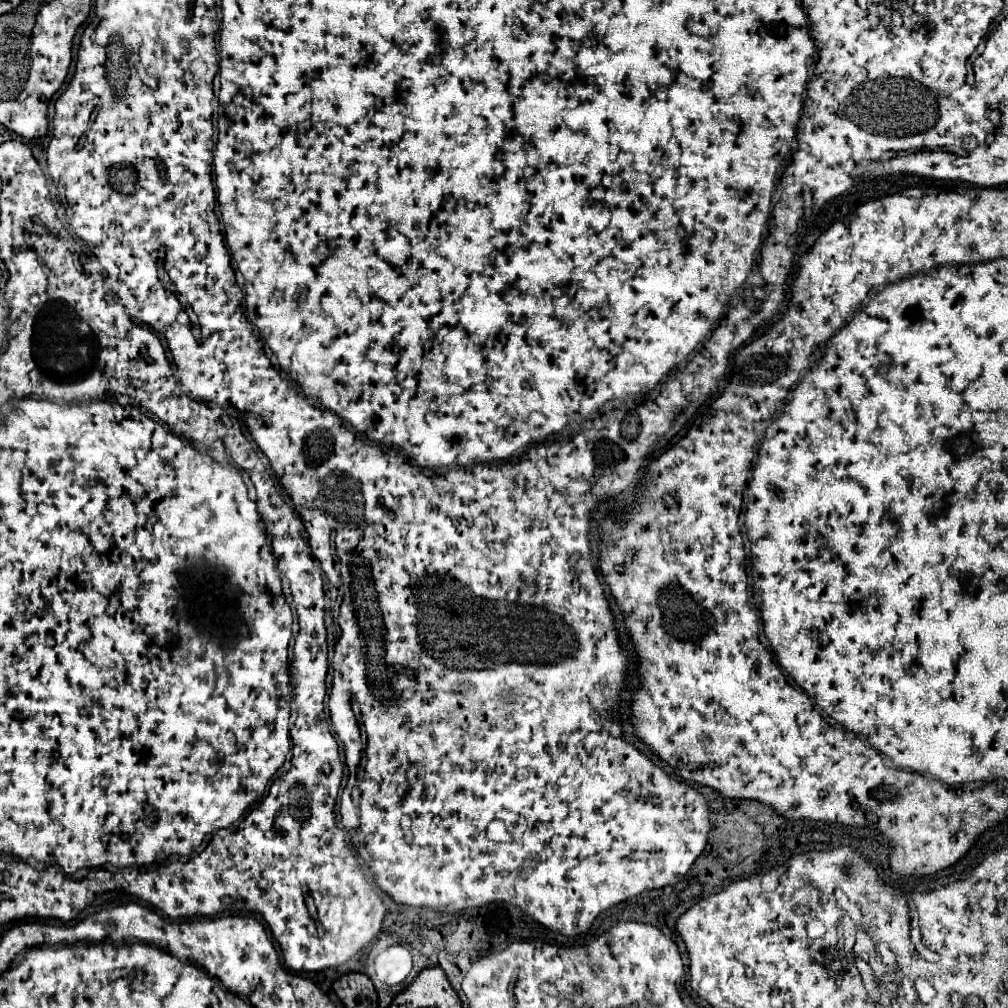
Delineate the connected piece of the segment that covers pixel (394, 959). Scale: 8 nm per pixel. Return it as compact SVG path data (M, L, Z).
M394 944L394 946L388 946L386 950L382 950L376 956L374 966L376 966L378 980L394 986L394 984L404 982L404 978L410 974L412 956L410 956L408 948L400 946L400 944Z

